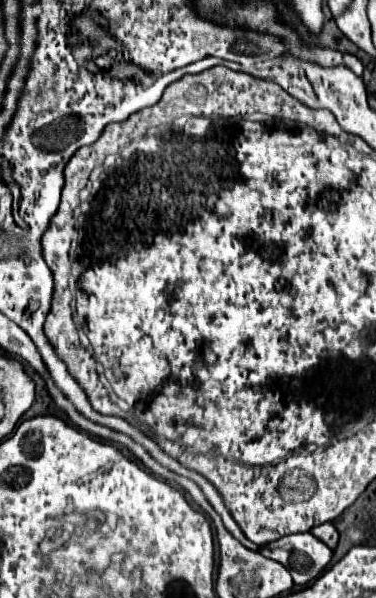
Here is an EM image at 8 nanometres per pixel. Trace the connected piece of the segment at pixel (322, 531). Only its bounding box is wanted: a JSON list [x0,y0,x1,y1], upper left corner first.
[311,522,339,550]

